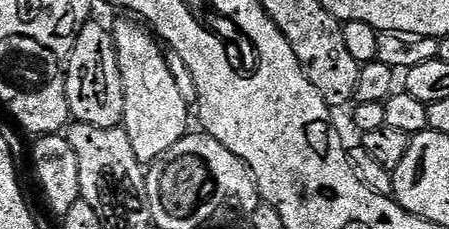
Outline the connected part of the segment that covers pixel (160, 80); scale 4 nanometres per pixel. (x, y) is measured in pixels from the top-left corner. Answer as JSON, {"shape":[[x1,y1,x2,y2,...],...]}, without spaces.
{"shape":[[120,21,114,28,116,58,120,63,126,95,122,128,130,135,137,159,141,163,156,163,189,132,188,101,160,50,161,42,143,24,132,21]]}

